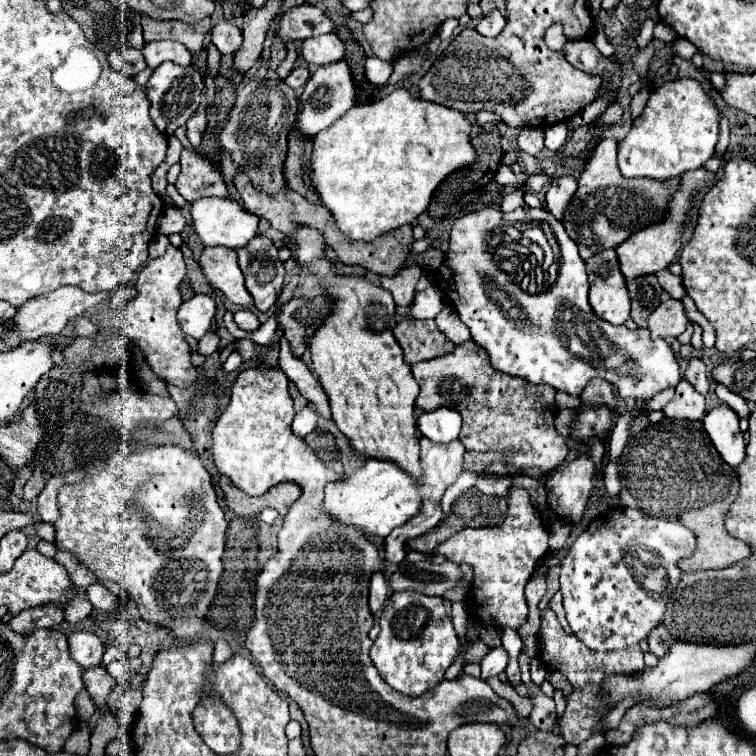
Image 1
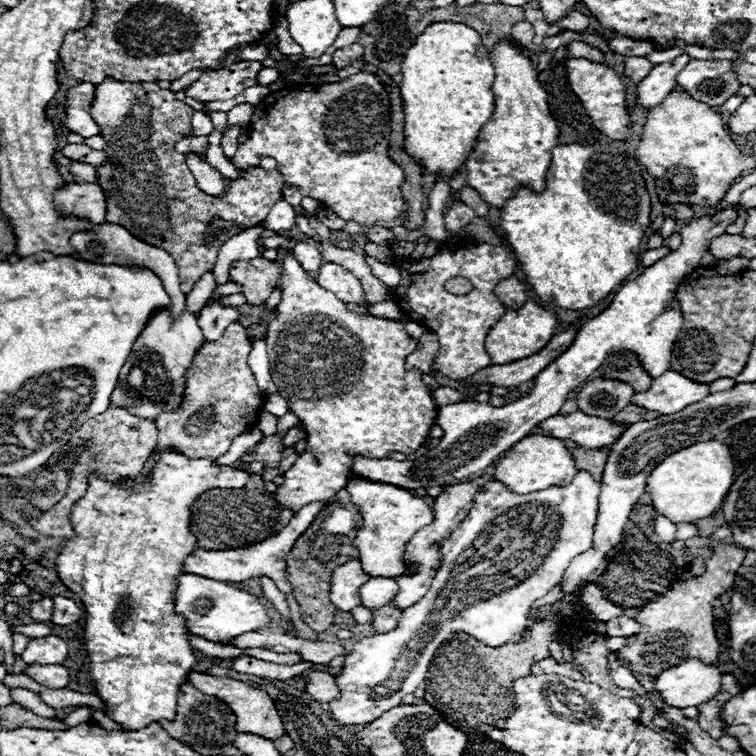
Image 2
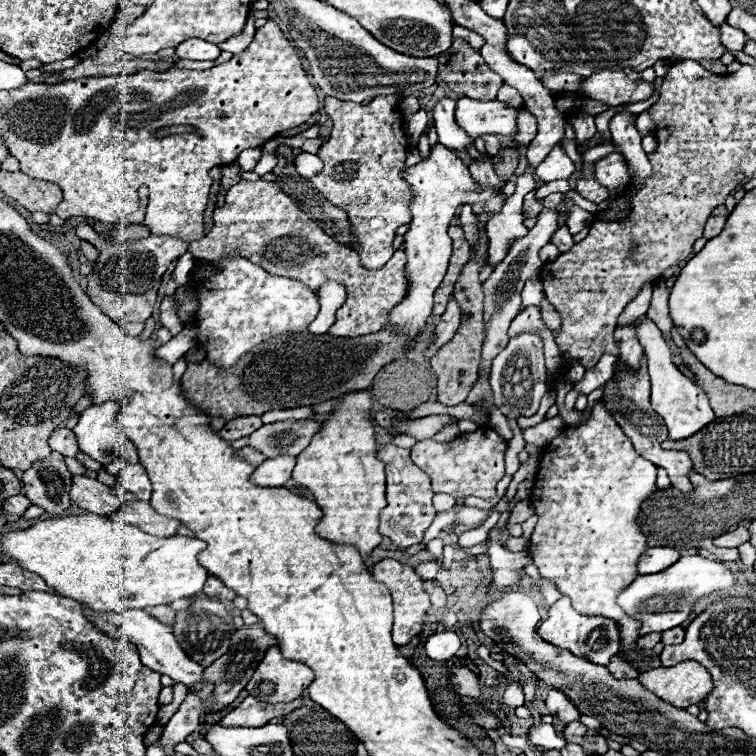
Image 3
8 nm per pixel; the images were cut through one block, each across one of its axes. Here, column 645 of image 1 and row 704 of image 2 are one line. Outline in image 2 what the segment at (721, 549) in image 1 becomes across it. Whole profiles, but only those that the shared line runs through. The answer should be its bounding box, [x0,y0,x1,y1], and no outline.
[424,618,556,734]

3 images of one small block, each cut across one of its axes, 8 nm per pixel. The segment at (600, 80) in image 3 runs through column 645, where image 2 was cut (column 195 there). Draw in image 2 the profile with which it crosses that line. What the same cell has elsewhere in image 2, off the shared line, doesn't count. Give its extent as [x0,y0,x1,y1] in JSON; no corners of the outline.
[184,62,262,102]

